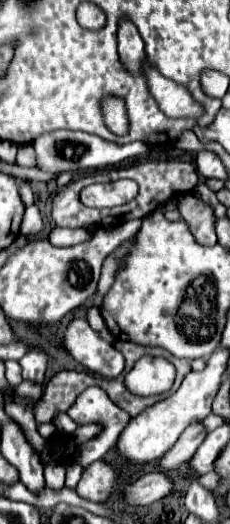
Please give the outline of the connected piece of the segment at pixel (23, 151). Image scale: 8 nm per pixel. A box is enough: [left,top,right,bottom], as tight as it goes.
[16,145,36,167]

